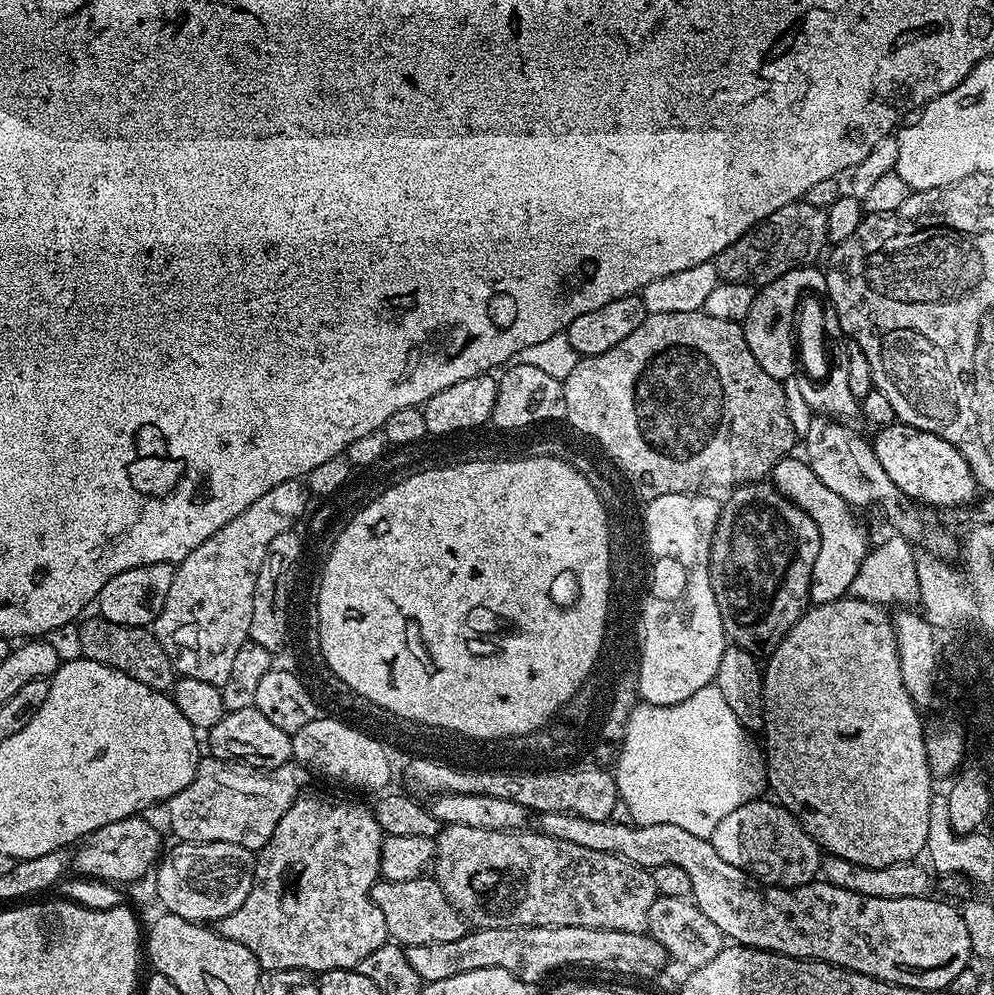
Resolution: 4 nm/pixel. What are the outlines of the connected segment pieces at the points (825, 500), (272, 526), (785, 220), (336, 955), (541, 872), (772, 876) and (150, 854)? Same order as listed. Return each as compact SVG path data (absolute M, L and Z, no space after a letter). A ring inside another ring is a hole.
M785 458L778 462L774 473L774 488L780 495L800 507L810 518L814 518L818 533L818 558L812 571L810 600L813 605L834 602L847 597L860 563L866 558L870 543L862 525L856 521L857 513L834 490L826 490L814 474L812 465L803 459Z
M287 480L274 490L266 490L258 502L250 502L238 518L230 518L222 530L218 530L198 550L194 550L175 565L174 582L170 582L170 594L166 594L166 606L162 606L162 614L150 626L156 633L162 650L170 658L180 676L198 678L201 682L223 685L230 678L230 666L234 663L238 650L249 643L250 614L254 614L254 590L258 582L258 574L262 570L264 560L268 557L270 542L278 538L278 534L293 531L301 523L301 517L309 511L310 493L300 480Z
M803 198L774 210L750 232L744 232L714 261L717 277L730 284L763 286L795 268L816 262L828 244L827 214L823 208L808 205Z
M301 794L296 797L296 801L282 814L282 822L270 834L270 842L260 849L255 857L256 869L252 875L252 885L250 894L246 894L246 902L234 910L234 914L226 914L226 918L218 921L218 931L220 935L230 938L230 942L238 942L254 954L254 958L259 962L261 969L266 972L277 972L278 970L302 970L309 974L319 974L338 970L339 968L356 968L366 958L366 954L371 954L378 950L378 946L389 943L390 937L386 930L386 918L382 918L382 910L374 906L372 901L372 888L380 876L380 841L382 833L376 821L373 809L364 804L339 804L336 800L323 800L320 796L307 796Z
M446 824L434 837L436 845L434 879L438 882L438 886L442 886L442 894L446 894L450 906L454 906L454 910L458 910L469 925L476 928L565 928L566 926L578 926L579 928L605 928L619 932L642 932L647 929L650 906L656 901L658 895L654 886L654 878L649 869L640 868L637 864L631 864L629 860L623 860L621 856L606 854L602 850L586 850L586 846L578 846L574 842L562 842L562 838L546 836L539 830L528 831L495 832L494 830L474 830L474 826Z
M764 799L746 802L717 822L710 837L714 850L718 850L718 855L730 862L730 866L738 866L738 870L762 884L774 888L797 888L813 883L820 871L820 845L779 802Z
M140 814L128 816L124 820L110 822L110 826L102 826L97 832L91 832L75 849L71 867L77 868L84 876L93 876L96 880L109 880L112 884L124 886L149 875L161 859L162 847L160 848L159 830L144 819L148 818Z

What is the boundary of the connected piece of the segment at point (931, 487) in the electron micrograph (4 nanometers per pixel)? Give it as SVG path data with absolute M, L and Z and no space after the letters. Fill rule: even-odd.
M899 422L881 427L875 434L876 440L873 439L871 445L878 462L882 462L882 470L890 474L890 482L894 482L894 486L898 486L912 502L921 500L936 508L959 509L977 499L978 485L966 458L962 458L959 450L946 442L946 438Z

